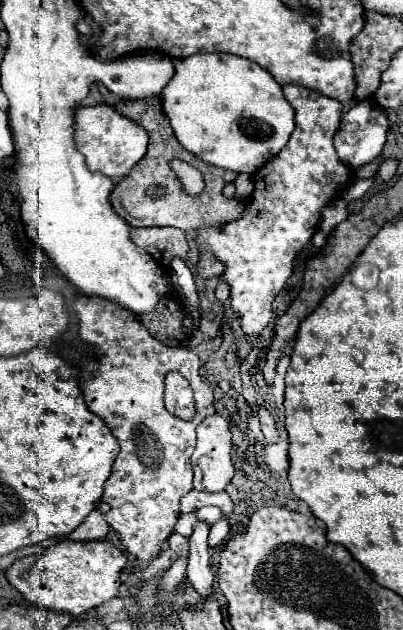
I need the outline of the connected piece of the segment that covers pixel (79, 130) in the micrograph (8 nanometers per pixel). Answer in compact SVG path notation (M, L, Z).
M98 104L92 108L80 108L76 112L76 148L84 154L86 164L92 172L102 172L108 178L124 178L146 154L148 132L130 118L122 116L108 104Z

